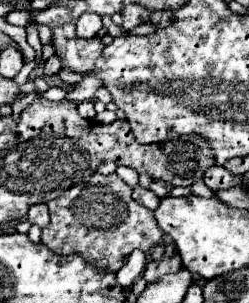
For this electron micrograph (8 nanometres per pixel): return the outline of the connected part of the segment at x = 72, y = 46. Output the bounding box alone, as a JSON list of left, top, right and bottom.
[52,25,104,75]

